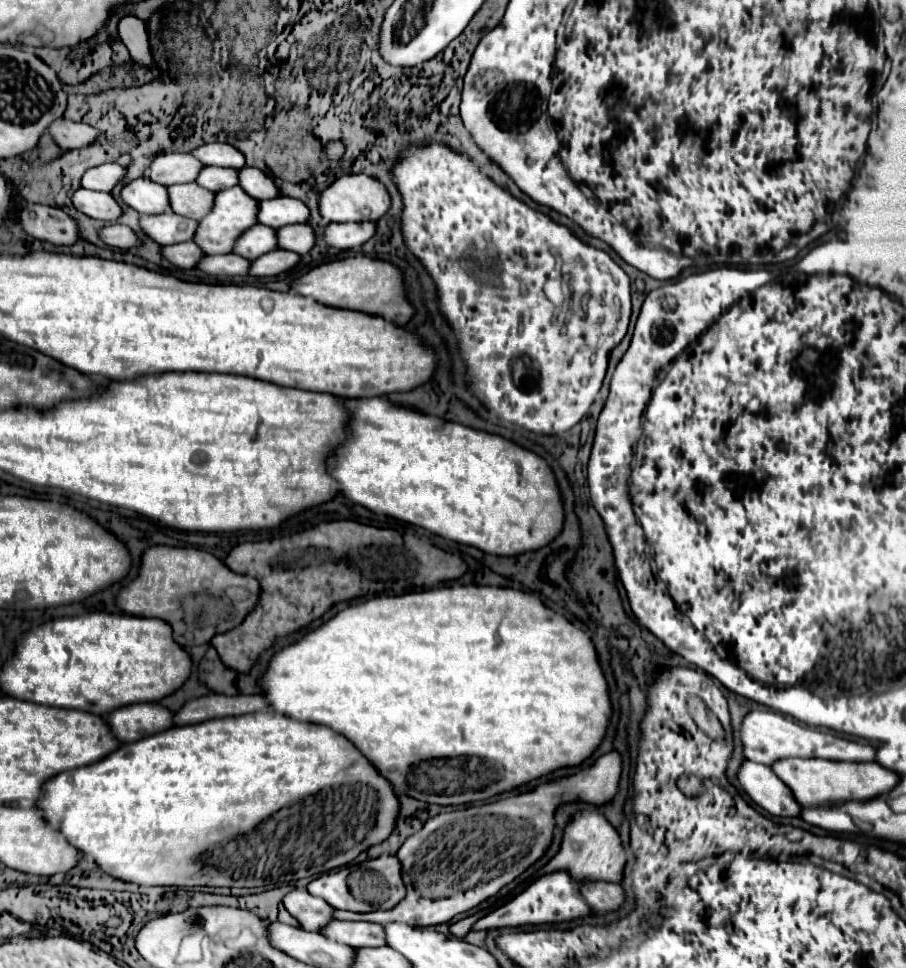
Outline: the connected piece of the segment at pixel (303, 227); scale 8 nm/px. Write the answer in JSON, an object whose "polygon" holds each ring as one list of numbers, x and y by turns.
{"polygon":[[292,224,292,226,284,226,278,230,280,248,306,254,314,248,314,244,316,244,316,232,310,224]]}

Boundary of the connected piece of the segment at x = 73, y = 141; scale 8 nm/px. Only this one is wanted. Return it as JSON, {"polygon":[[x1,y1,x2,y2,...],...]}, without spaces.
{"polygon":[[60,118,60,120,52,122,50,124,50,134,54,136,56,144,64,150,86,148,86,146,92,146,100,138,100,130,96,130,88,124,66,120,66,118]]}

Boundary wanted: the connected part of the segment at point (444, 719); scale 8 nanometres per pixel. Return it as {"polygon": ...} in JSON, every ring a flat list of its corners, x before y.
{"polygon":[[454,586,454,588,434,588,426,592,412,592,399,596,376,595,366,602,352,604,340,610,330,622,322,624,300,642,286,646,276,652,268,672,262,678,264,694,270,706,296,720,306,720,314,724,326,724,336,728,340,734,348,736,358,750,380,770,380,774,392,782,392,786,416,800,442,806,458,806,470,802,484,802,492,796,510,792,522,784,534,782,554,770,580,766,588,760,606,734,612,716,612,704,608,694,608,682,602,674,600,660,590,636,570,620,566,620,558,610,548,608,538,596,496,586]]}

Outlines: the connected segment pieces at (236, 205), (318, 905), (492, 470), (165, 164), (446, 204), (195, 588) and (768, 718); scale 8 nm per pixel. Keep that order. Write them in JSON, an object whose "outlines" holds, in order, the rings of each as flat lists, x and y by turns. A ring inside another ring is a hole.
{"outlines":[[[240,186,218,192,212,212,198,224,198,230,196,230,196,236,194,236,196,244,208,254,228,254,228,252,232,252,238,236,246,228,252,228,256,224,256,208,258,208,258,202,252,196,248,196]],[[306,890,290,892,284,898,284,906,300,922,300,926,310,932,320,932,334,920,334,908]],[[362,398,362,400,350,400,348,408,352,412,352,422,350,422,350,440,346,440,344,448,336,450,336,458,332,458,328,462,328,468,334,476,334,480,340,484,340,490,346,498,354,500,356,504,384,514,384,516,392,516,410,524,416,524,420,528,430,530,432,534,438,534,442,538,460,542,460,544,468,544,474,546,486,554,494,554,494,556,518,556,524,552,532,552,532,550,540,550,544,546,548,546,560,532,564,526,564,504,560,498,560,488,556,482,556,476,552,472,552,468,546,464,544,458,540,458,538,454,514,444,512,440,508,440,508,448,506,448,506,438,498,436,498,434,488,434,482,430,474,430,456,422,446,422,442,418,436,416,428,416,428,414,420,414,420,412,410,412,404,408,398,408,394,404,390,404,386,398]],[[190,152,160,154,152,162,148,178,158,182,158,184,164,184,164,186,196,182,200,168,204,168,204,164,200,164,196,160,196,156,192,156]],[[444,144,404,152,394,174,404,202,402,232,406,246,422,260,436,283,440,310,460,340,469,388,492,414,510,424,520,424,542,434,568,432,588,414,602,386,610,350,626,334,630,322,630,278,626,272,606,252,582,244,566,226,552,222,542,212,510,196,504,188,498,188,468,156,452,152],[566,276,574,300,574,330,560,324,560,316,554,314,554,304,542,290,548,278],[524,356,528,356,528,364,524,364,524,370,516,378,514,360]],[[154,546,144,552,140,576,118,594,118,606,132,614,144,618,162,618,174,626,174,638,182,646,202,646,212,640,218,632,224,634,244,622,248,612,258,604,260,584,244,574,232,572,222,560,212,556,210,552,198,548,168,548]],[[754,710,746,714,740,730,740,738,744,744,744,754,752,762,760,762,766,766,772,766,774,760,780,760,784,756,800,756,800,758,822,758,822,760,876,760,876,748,864,746,852,740,838,738,834,734,822,732,814,726,802,724,786,714,774,712,774,710]]]}

